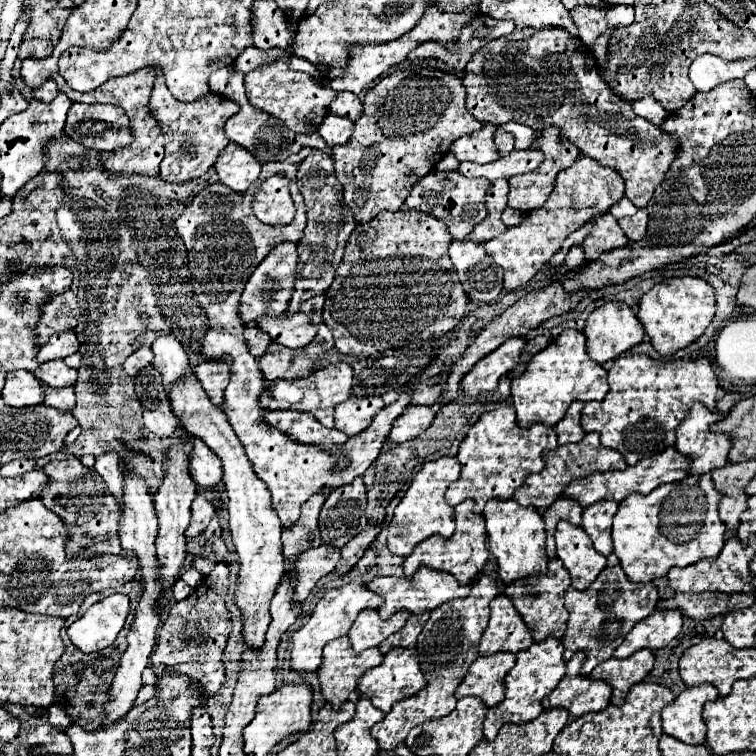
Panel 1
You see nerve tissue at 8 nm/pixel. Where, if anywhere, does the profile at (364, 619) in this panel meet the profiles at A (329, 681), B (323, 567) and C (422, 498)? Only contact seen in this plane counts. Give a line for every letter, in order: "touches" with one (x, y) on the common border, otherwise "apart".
A: touches (359, 651)
B: apart
C: apart

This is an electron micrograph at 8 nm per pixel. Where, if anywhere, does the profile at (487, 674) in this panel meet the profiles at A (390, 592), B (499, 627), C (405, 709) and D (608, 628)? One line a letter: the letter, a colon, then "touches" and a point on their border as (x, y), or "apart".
A: apart
B: touches (498, 652)
C: touches (464, 677)
D: apart

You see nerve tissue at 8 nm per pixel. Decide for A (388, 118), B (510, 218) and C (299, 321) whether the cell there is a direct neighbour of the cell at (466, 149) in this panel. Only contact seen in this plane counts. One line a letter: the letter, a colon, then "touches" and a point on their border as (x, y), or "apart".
A: touches (464, 135)
B: apart
C: apart

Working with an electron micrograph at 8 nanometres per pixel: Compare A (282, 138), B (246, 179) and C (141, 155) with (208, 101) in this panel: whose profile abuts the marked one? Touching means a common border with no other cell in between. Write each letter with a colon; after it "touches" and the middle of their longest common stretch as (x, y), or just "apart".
A: touches (231, 115)
B: touches (219, 154)
C: touches (156, 122)

